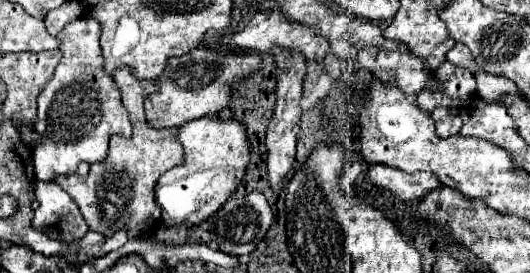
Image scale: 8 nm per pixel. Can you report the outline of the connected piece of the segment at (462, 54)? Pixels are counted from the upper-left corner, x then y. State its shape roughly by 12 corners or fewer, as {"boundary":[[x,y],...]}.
{"boundary":[[456,46],[448,52],[448,62],[464,66],[472,58],[468,46]]}

